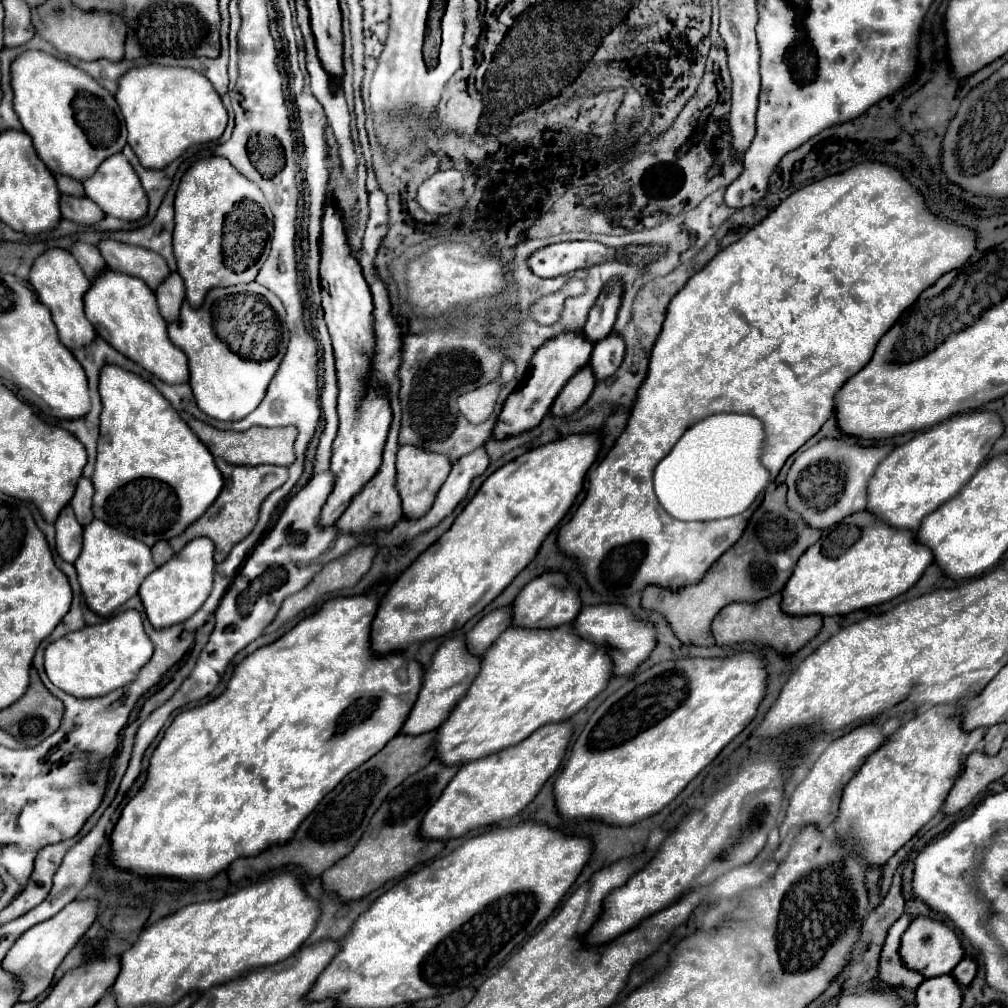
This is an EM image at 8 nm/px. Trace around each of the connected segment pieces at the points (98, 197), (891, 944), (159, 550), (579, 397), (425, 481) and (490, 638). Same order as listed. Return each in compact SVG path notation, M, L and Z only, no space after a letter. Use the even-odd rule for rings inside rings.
M121 152L107 158L97 168L97 172L83 182L83 186L85 186L87 198L91 198L109 216L115 216L115 218L125 220L125 222L137 222L147 214L149 202L147 202L145 190L141 188L141 182L137 180L137 174L133 172L133 166L129 164L129 160L125 160L125 156Z
M901 916L891 928L889 936L885 940L883 952L881 952L881 964L879 964L879 978L889 986L907 986L917 988L925 978L919 972L913 972L911 968L905 968L899 948L901 948L901 936L907 930L907 924L911 922L911 916Z
M165 540L157 542L157 544L151 548L151 552L153 552L153 562L155 562L155 566L161 566L161 564L165 564L167 560L173 558L173 550L171 550L171 546L169 546Z
M589 366L577 370L577 374L563 386L563 390L559 392L559 396L555 398L553 406L551 406L551 414L553 416L567 416L571 412L575 412L593 392L595 388L595 376L593 370Z
M401 446L397 452L397 490L403 502L403 514L407 518L419 518L423 516L435 498L435 492L441 486L441 480L447 478L451 472L451 460L445 454L439 452L425 452L421 448L413 446Z
M503 606L503 608L493 610L491 614L487 614L487 616L485 616L483 620L479 620L479 624L467 634L471 652L483 654L483 652L499 638L499 634L505 632L511 624L513 624L513 608L511 608L511 606Z

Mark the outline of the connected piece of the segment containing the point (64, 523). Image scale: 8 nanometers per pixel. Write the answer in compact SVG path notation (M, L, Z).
M65 506L61 510L55 522L55 530L57 530L57 554L65 562L73 564L79 558L81 548L83 548L83 528L75 520L71 506Z

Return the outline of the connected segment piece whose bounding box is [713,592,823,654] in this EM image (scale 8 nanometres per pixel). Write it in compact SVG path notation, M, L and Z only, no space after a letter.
M781 592L759 600L757 604L729 604L725 606L713 620L713 636L717 644L735 644L735 642L761 642L773 646L781 654L793 654L799 648L803 648L821 628L823 618L819 614L807 614L807 616L791 616L781 610Z

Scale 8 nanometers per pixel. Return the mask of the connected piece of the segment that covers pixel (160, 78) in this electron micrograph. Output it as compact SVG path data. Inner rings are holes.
M141 66L119 78L115 100L129 130L129 146L145 168L167 168L187 148L219 140L227 126L227 110L209 80L189 68Z

